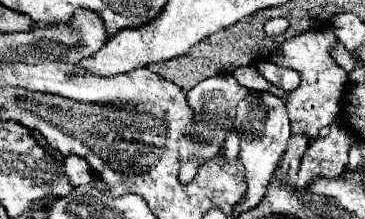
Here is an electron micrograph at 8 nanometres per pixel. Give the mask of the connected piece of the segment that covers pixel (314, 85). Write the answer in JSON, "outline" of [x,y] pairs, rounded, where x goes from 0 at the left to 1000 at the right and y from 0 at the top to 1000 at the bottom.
{"outline":[[[904,132],[838,142],[784,187],[767,215],[767,233],[740,260],[740,279],[751,288],[827,324],[822,397],[805,406],[789,443],[789,525],[795,525],[800,607],[838,607],[849,635],[866,635],[871,598],[904,571],[937,507],[937,452],[953,388],[953,333],[937,324],[937,306],[926,306],[926,288],[915,288],[915,260],[904,251],[921,196],[926,178]]]}

